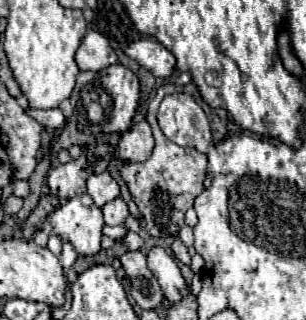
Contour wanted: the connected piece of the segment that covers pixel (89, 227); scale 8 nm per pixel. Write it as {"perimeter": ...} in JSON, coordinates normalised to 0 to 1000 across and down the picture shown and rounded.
{"perimeter":[[[291,606],[232,619],[167,669],[173,725],[239,763],[258,800],[304,800],[330,781],[337,669]]]}

